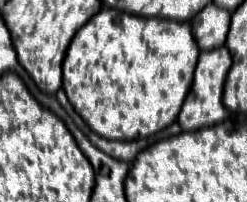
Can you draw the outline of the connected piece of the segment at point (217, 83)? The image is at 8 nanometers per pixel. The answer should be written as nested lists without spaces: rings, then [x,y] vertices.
[[[225,46],[199,54],[199,62],[197,62],[197,68],[195,68],[195,80],[193,80],[191,92],[187,94],[187,98],[183,102],[183,108],[177,116],[177,122],[183,130],[187,130],[187,132],[189,130],[199,130],[199,128],[205,128],[205,126],[211,126],[211,124],[219,124],[227,118],[229,112],[221,102],[221,94],[223,94],[223,84],[225,84],[229,68],[231,68],[231,54]]]

